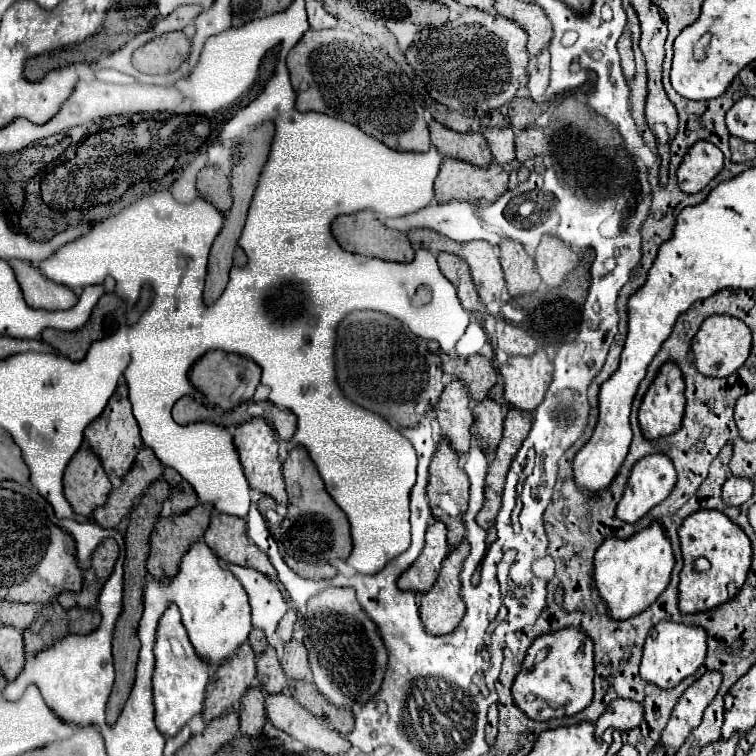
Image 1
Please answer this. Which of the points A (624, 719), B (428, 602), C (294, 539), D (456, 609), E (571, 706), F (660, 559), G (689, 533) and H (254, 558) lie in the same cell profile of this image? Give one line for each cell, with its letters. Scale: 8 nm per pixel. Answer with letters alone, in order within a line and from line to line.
A
B D
C
E
F
G
H

